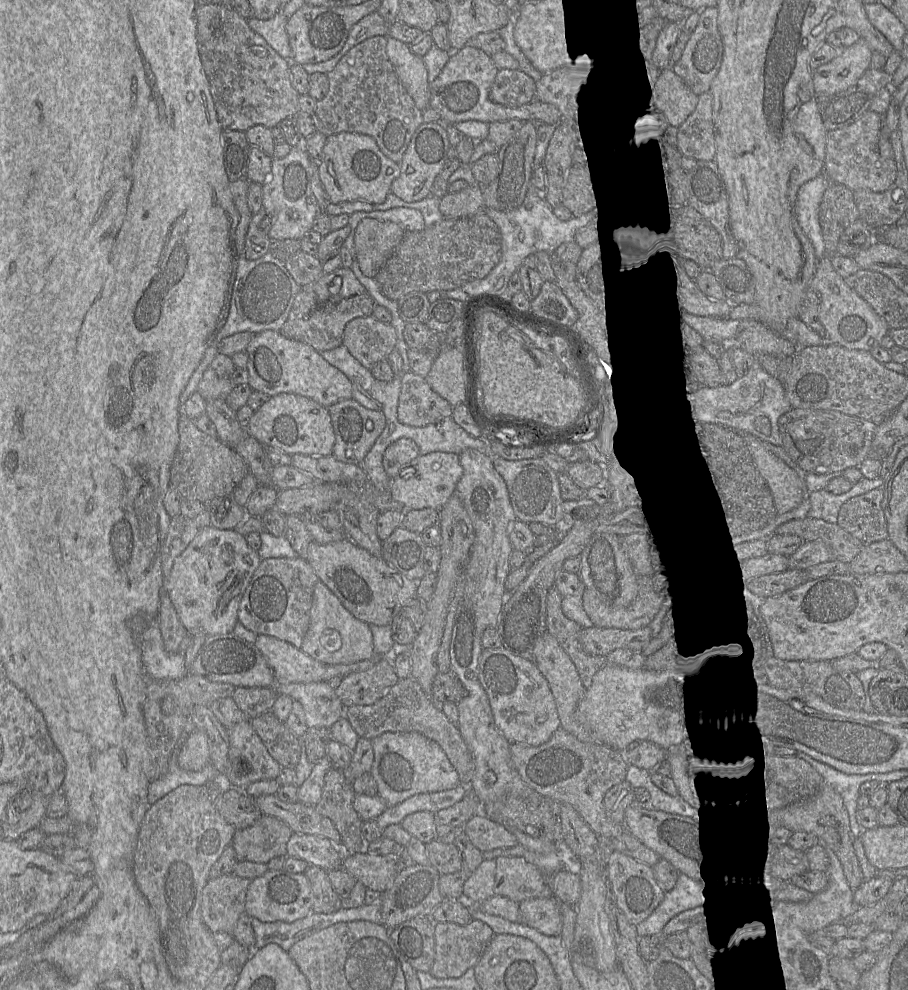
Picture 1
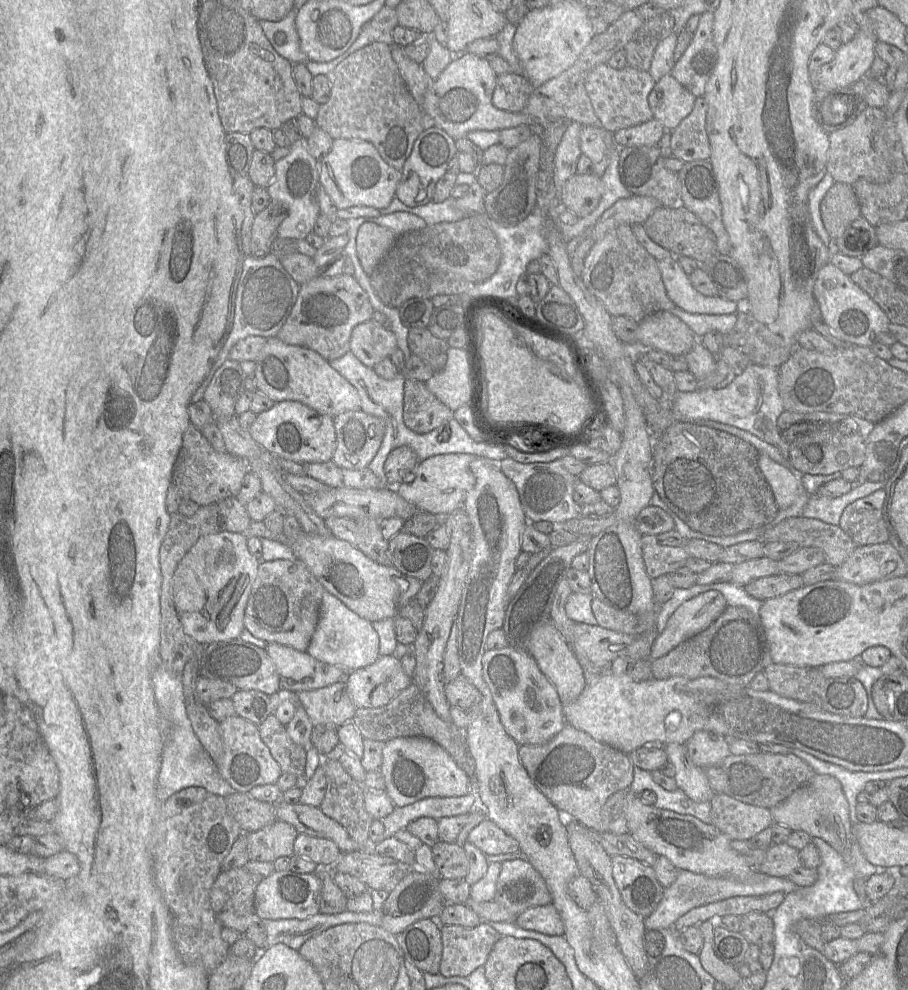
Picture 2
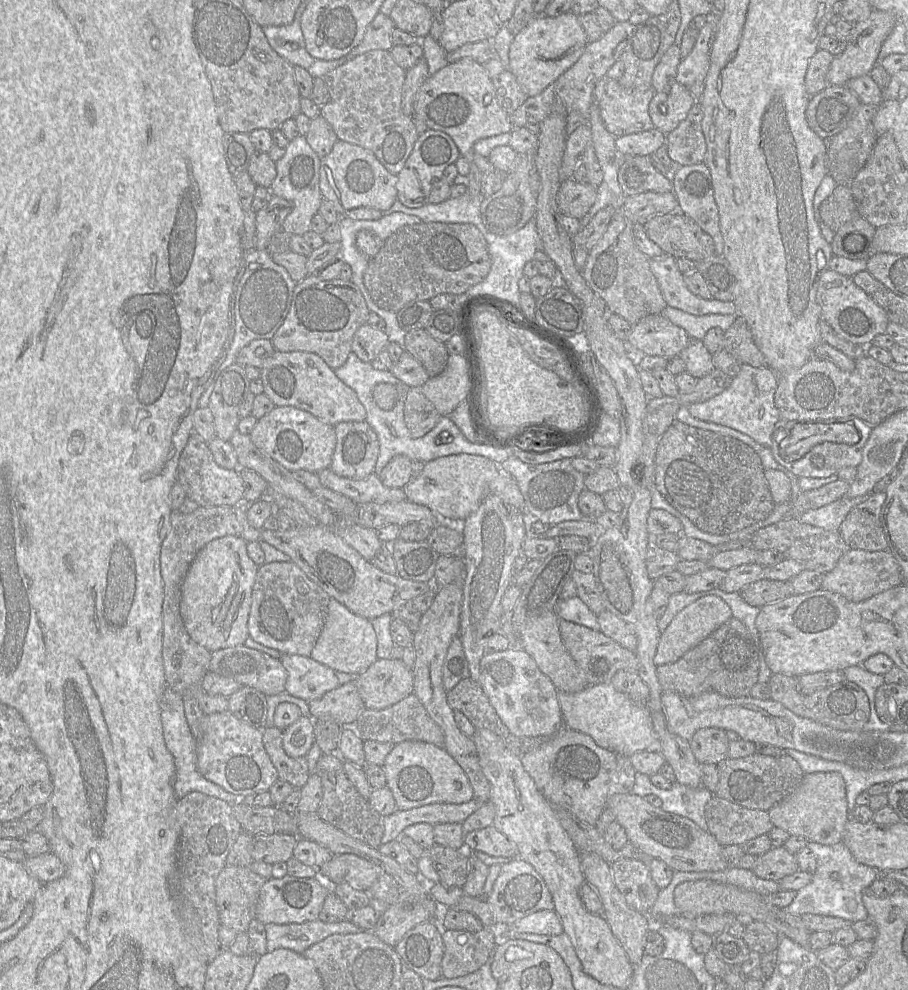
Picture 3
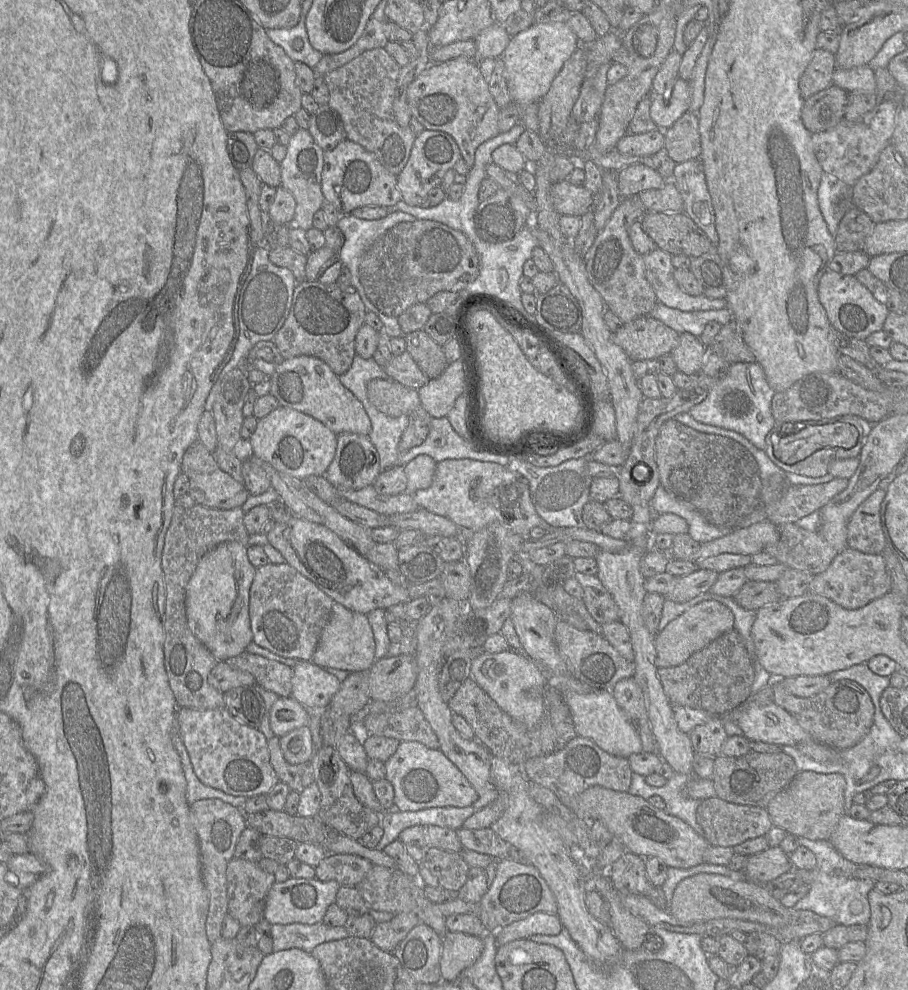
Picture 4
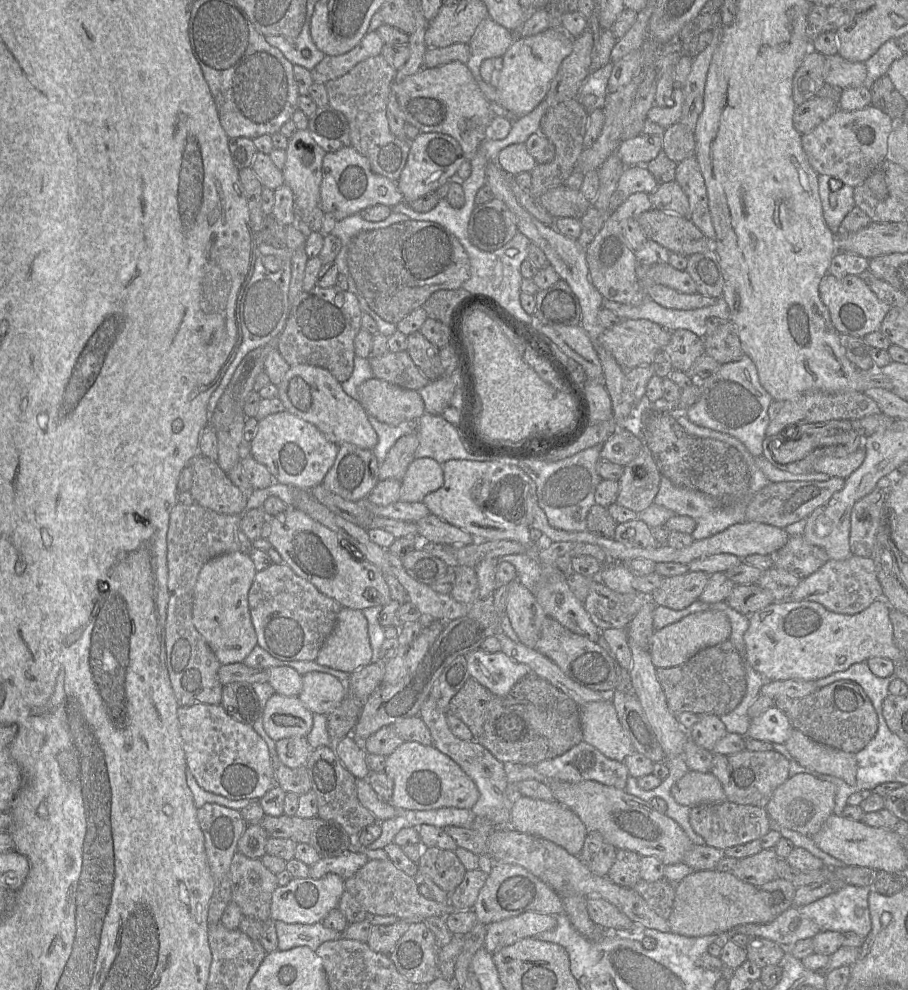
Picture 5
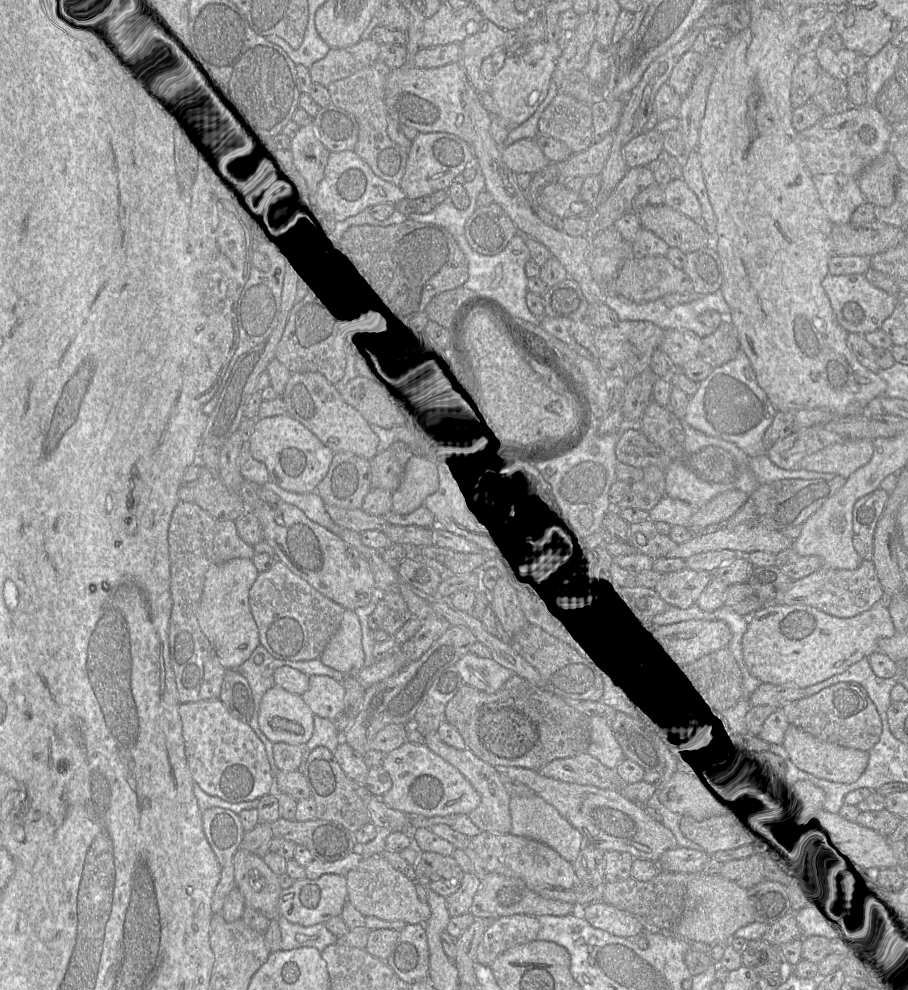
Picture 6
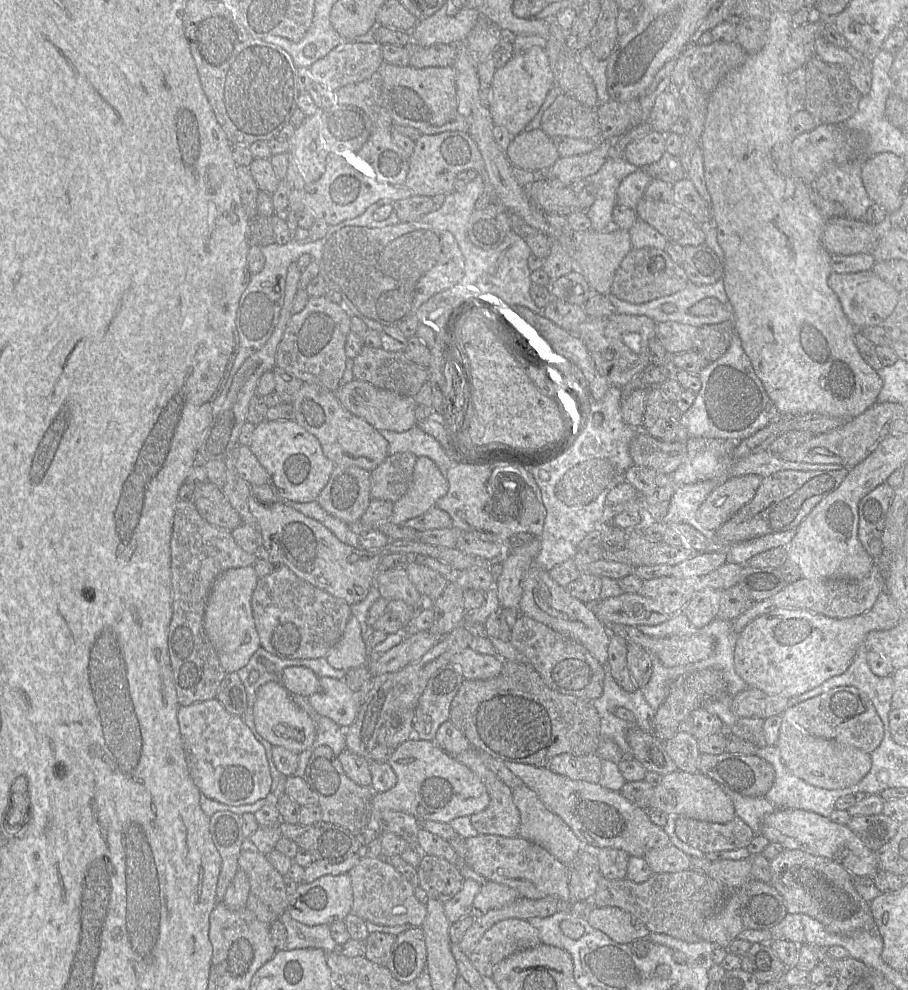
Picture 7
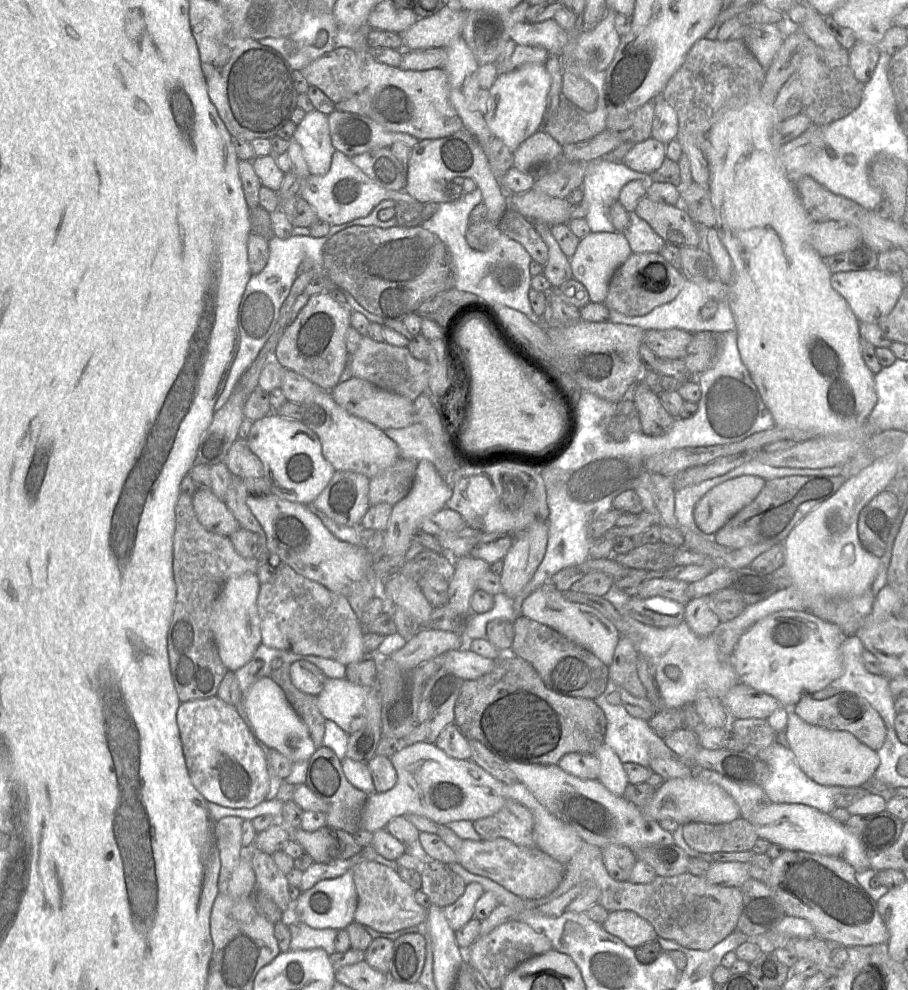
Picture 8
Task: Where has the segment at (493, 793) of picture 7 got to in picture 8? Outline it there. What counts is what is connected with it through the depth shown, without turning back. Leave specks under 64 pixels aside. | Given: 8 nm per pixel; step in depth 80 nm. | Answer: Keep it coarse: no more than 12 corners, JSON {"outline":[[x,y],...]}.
{"outline":[[509,800],[472,822],[482,839],[535,846],[533,815]]}

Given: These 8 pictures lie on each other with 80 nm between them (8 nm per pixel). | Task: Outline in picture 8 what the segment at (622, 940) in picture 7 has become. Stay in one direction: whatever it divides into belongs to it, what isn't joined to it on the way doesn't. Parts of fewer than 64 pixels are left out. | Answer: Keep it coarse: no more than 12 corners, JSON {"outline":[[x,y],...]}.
{"outline":[[629,910],[609,912],[601,925],[633,949],[658,938]]}

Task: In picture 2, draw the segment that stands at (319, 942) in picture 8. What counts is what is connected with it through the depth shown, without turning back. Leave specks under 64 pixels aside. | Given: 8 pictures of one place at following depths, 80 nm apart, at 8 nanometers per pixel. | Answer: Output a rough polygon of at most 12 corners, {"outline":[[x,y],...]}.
{"outline":[[382,910],[317,913],[305,919],[262,920],[266,949],[281,943],[298,951],[337,925],[381,926]]}

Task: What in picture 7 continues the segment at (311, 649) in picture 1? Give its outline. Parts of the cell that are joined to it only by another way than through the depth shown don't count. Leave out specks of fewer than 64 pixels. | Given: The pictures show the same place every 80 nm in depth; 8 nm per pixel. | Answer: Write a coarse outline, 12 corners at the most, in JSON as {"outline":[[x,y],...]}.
{"outline":[[354,615],[327,654],[345,671],[368,664],[368,648]]}

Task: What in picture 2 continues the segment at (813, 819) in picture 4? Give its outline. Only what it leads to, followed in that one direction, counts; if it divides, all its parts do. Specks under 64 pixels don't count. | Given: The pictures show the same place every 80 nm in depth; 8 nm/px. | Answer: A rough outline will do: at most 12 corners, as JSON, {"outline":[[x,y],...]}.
{"outline":[[815,774],[771,807],[774,823],[819,837],[849,861],[849,805]]}

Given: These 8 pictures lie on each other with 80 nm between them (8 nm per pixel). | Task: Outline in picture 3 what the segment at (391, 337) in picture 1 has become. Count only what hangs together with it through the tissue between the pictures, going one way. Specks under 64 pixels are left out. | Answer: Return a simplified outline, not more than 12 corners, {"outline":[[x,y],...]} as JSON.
{"outline":[[365,323],[354,334],[352,352],[371,363],[389,342]]}

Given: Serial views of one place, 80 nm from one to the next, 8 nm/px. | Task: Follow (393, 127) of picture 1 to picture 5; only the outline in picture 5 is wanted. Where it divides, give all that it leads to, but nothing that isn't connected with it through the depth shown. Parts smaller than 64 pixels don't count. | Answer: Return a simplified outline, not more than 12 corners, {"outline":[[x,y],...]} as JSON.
{"outline":[[379,54],[325,83],[351,145],[397,182],[412,140],[391,133],[397,70]]}

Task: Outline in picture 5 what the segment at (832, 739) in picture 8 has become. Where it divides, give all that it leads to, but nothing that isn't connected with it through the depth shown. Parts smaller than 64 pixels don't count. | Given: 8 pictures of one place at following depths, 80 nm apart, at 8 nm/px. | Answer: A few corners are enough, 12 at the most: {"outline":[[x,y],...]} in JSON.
{"outline":[[796,729],[784,745],[800,765],[856,784],[855,753]]}

